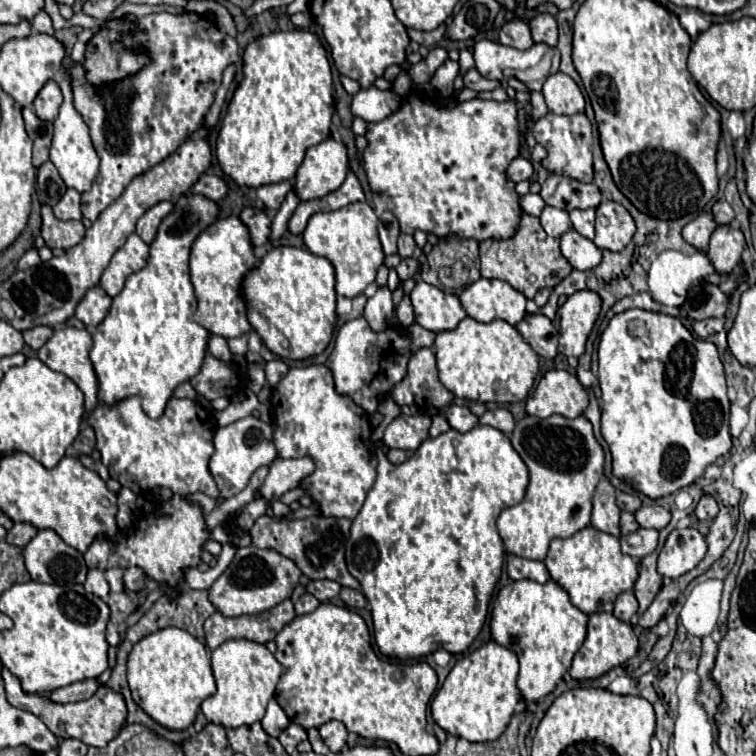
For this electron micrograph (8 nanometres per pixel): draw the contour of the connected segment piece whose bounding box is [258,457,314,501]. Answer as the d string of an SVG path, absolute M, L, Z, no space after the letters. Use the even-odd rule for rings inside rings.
M308 457L302 459L276 459L270 465L270 473L264 481L264 485L260 485L258 495L262 499L270 499L276 501L282 493L296 489L300 479L310 475L314 471L314 463Z

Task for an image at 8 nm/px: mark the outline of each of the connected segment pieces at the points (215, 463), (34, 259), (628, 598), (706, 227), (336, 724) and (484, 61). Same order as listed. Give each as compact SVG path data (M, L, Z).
M252 415L238 419L226 427L220 427L214 435L214 447L216 447L216 451L210 459L210 473L218 485L220 499L234 497L236 491L242 491L248 485L252 473L260 465L270 465L278 455L276 447L272 443L272 427Z
M32 248L20 257L20 260L18 261L18 269L26 270L28 267L36 267L38 263L41 263L38 250L36 248Z
M626 591L626 593L620 593L616 603L614 603L614 615L620 619L620 621L630 621L632 615L638 611L638 601L634 597L632 591Z
M700 213L694 221L690 221L688 225L684 225L682 229L682 237L694 245L696 249L700 251L706 251L708 249L708 239L712 235L712 231L716 229L716 221L712 217L712 213Z
M328 721L324 723L320 729L318 729L322 741L328 745L328 749L332 753L338 753L344 745L346 745L346 737L348 737L348 731L346 727L340 723L340 721Z
M482 39L474 45L474 61L476 61L476 69L482 77L502 81L502 79L506 79L506 73L504 73L506 67L510 69L508 77L512 77L512 73L516 73L516 71L526 71L526 69L538 65L548 51L550 51L550 47L544 43L536 43L526 51L518 51L514 47L504 47L496 41Z

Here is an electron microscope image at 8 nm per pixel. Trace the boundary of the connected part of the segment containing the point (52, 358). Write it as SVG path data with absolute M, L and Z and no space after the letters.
M56 327L52 337L38 349L38 359L44 361L52 371L64 373L68 375L78 389L84 393L84 405L86 409L94 409L98 399L96 399L96 391L98 391L98 381L96 381L96 373L92 369L92 363L88 359L88 353L92 349L92 335L86 329L76 329L76 327Z

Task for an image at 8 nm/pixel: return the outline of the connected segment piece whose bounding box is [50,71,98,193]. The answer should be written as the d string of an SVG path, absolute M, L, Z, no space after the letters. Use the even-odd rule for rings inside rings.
M62 71L62 81L60 81L62 93L64 93L64 103L60 107L60 113L54 121L54 137L52 137L52 147L50 147L50 161L56 165L60 177L64 179L66 187L76 189L78 193L84 193L92 187L96 175L98 175L98 157L96 151L92 149L92 141L88 137L88 127L84 125L80 113L76 113L72 105L72 85L68 81L68 73Z

